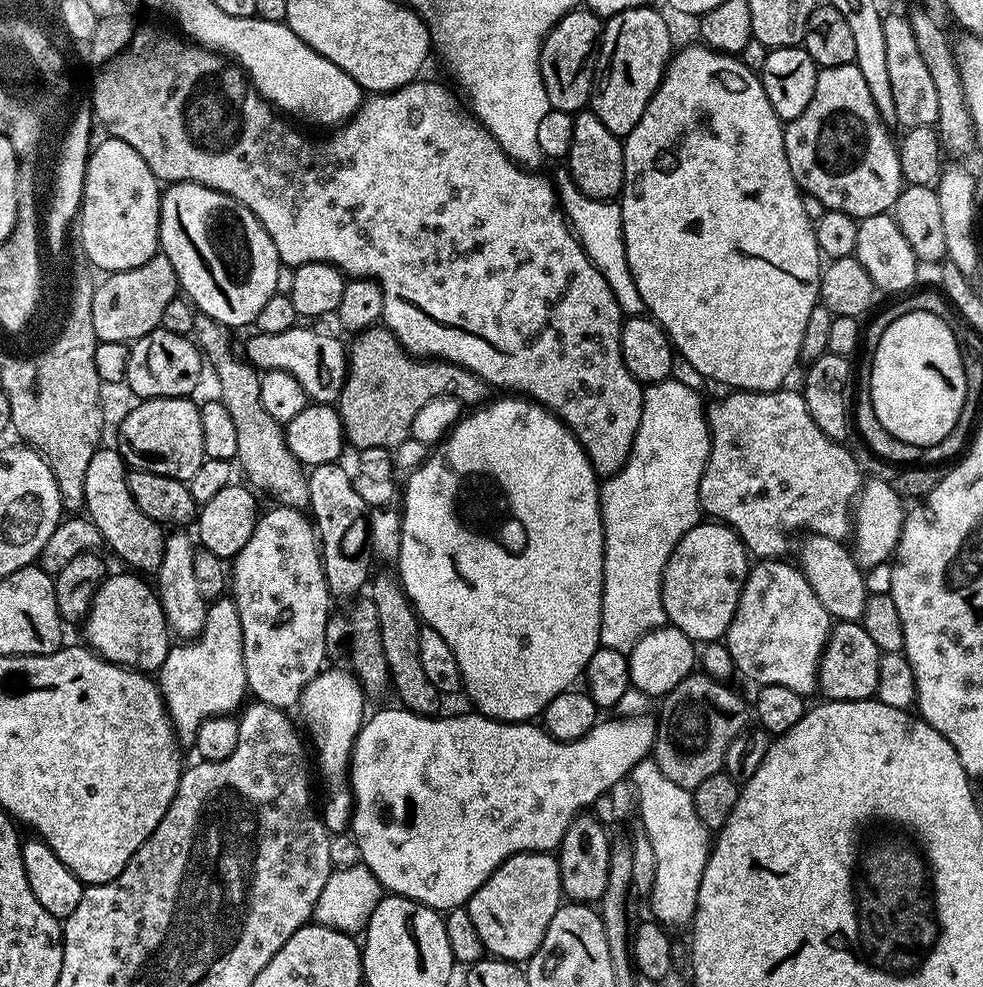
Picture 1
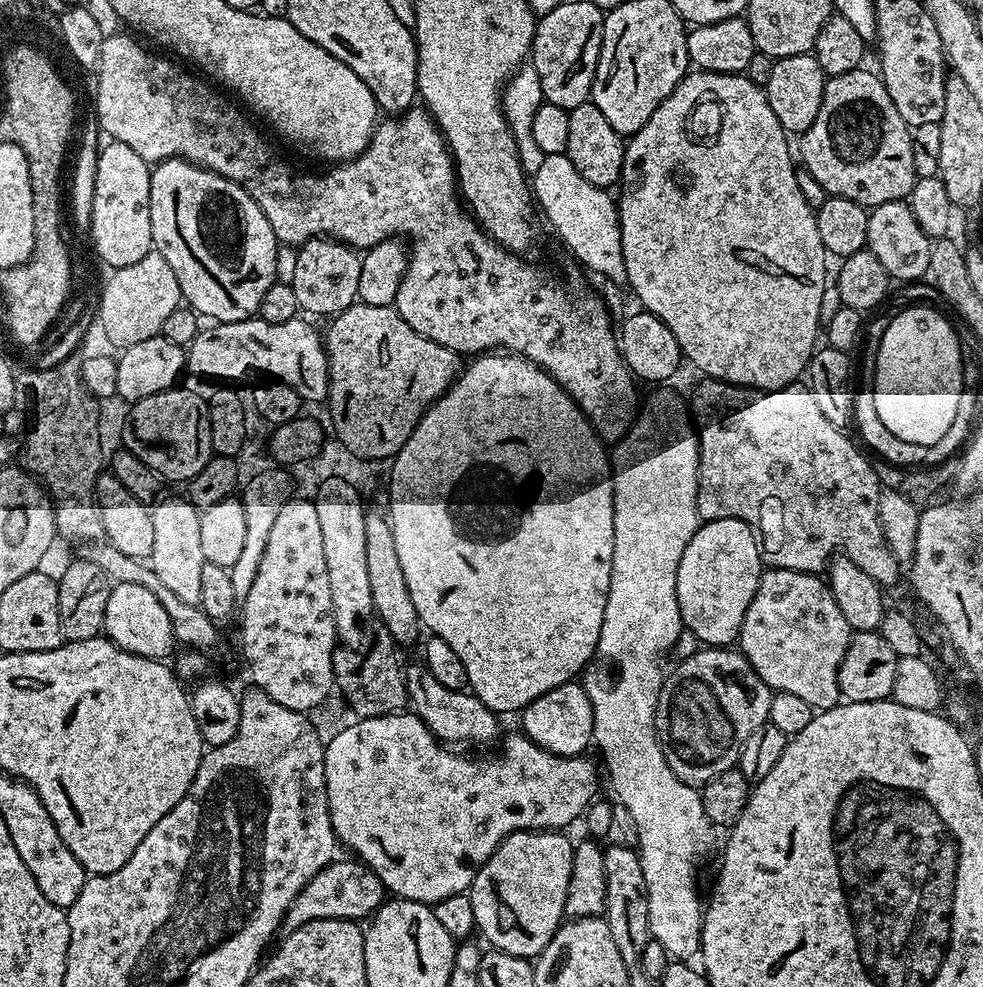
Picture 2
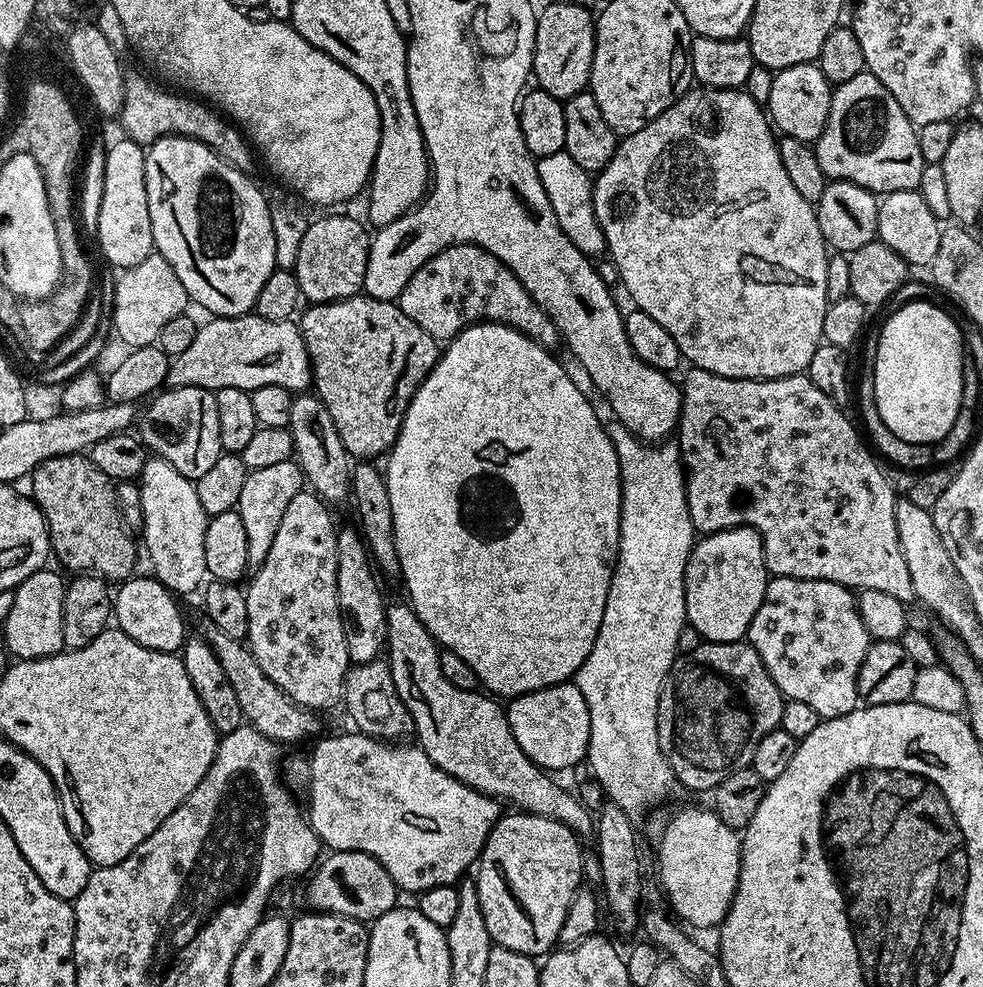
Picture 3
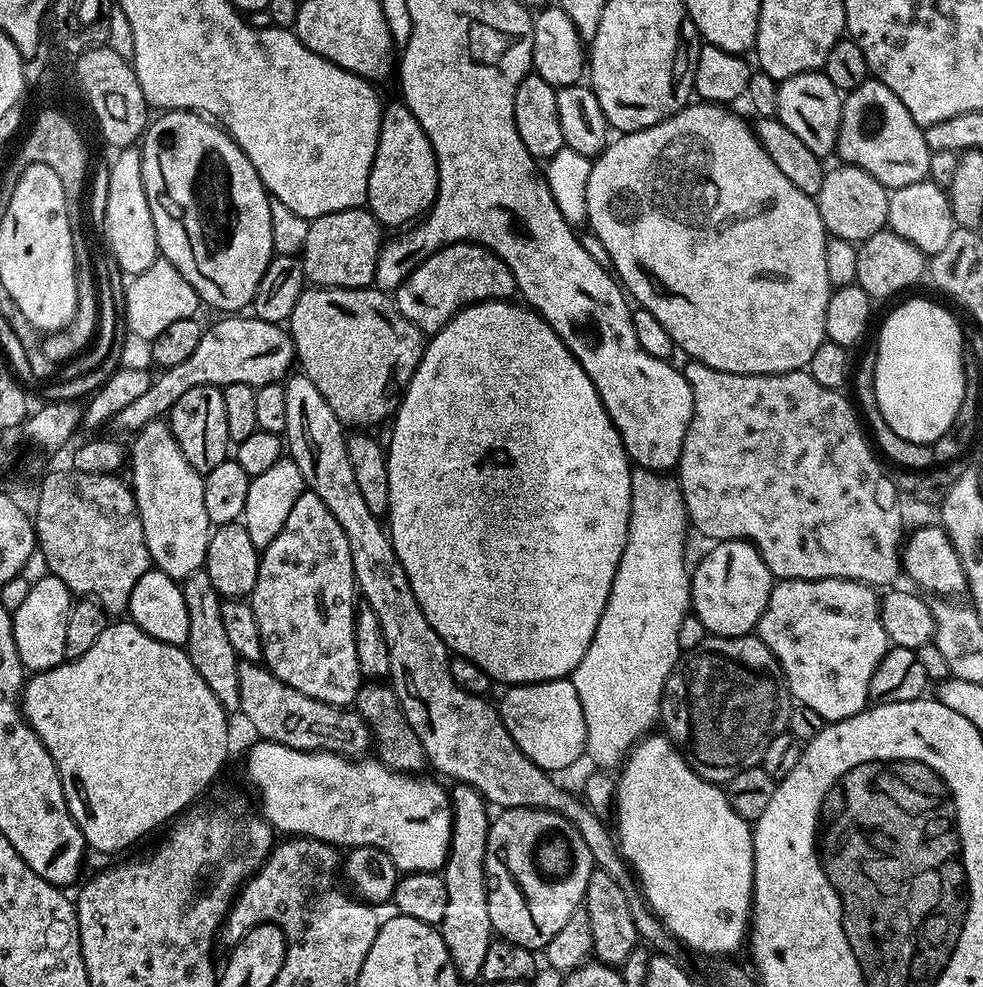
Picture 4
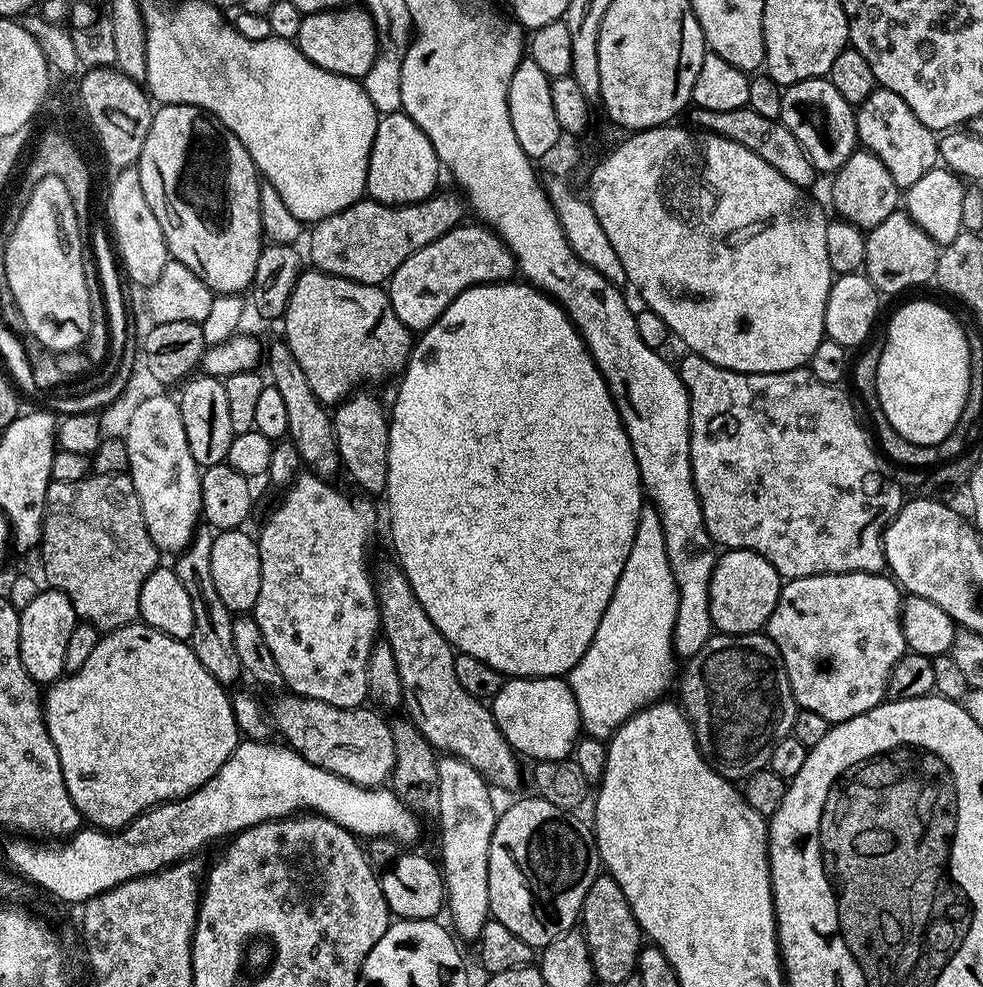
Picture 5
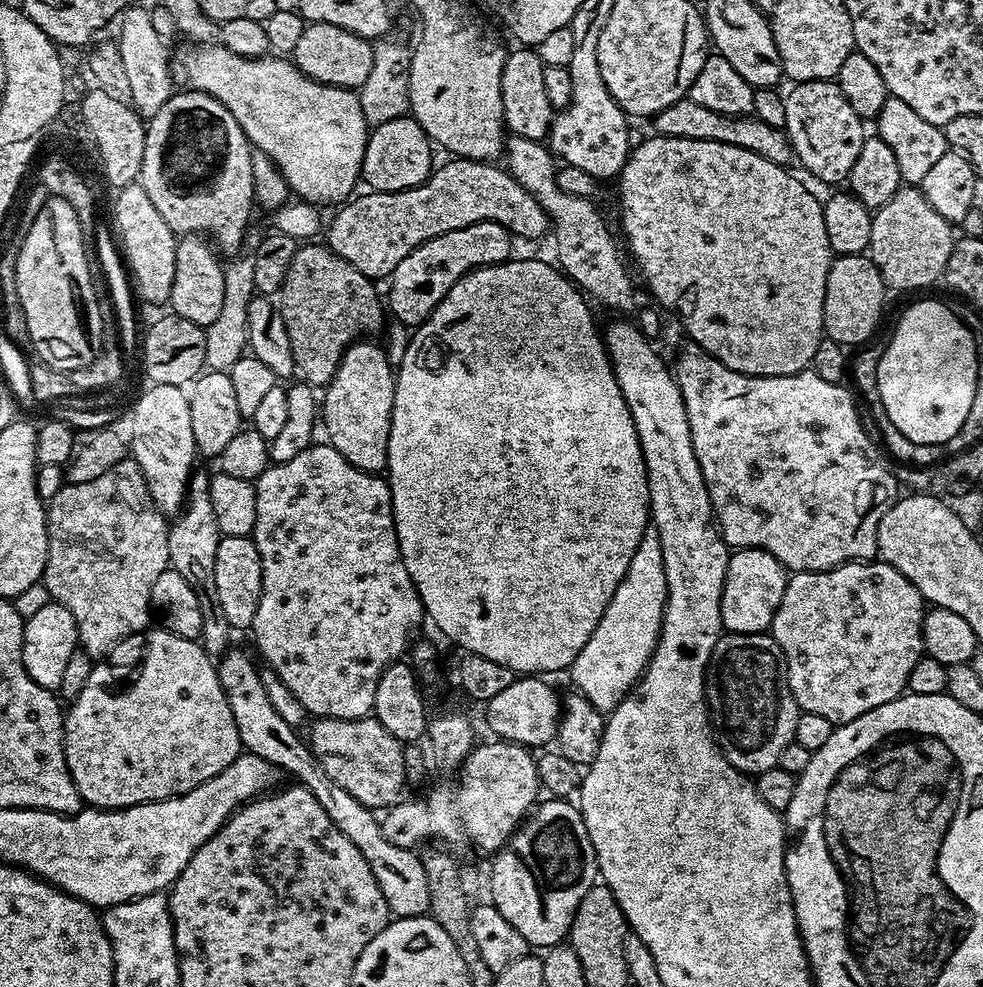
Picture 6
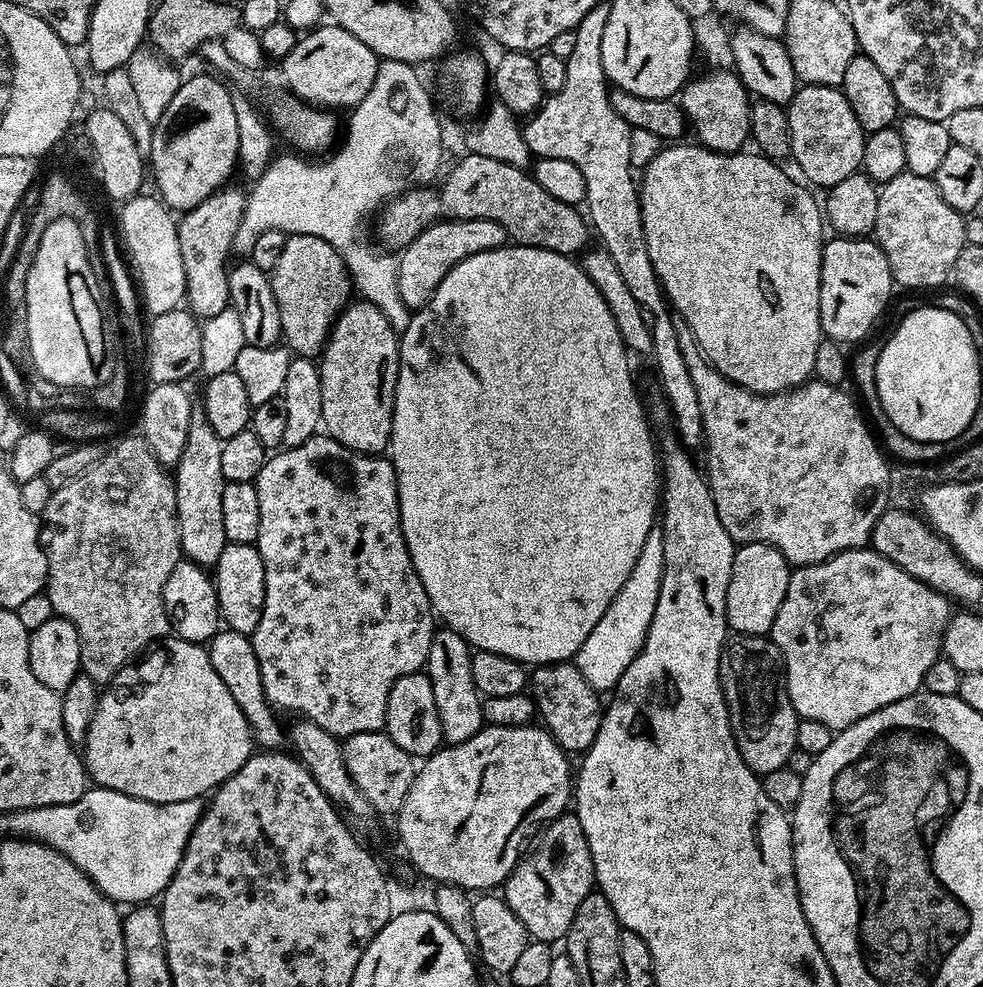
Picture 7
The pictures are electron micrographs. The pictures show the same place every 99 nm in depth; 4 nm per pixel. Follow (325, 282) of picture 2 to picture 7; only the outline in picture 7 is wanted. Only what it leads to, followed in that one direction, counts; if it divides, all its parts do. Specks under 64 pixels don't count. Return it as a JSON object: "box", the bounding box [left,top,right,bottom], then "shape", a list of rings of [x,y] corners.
{"box":[375,152,590,258],"shape":[[[474,152],[464,154],[464,157],[446,172],[443,173],[444,181],[443,176],[439,181],[441,184],[437,192],[432,186],[416,186],[389,200],[380,209],[375,217],[375,239],[385,249],[404,249],[410,242],[414,242],[414,238],[418,238],[418,234],[422,234],[422,230],[426,230],[437,220],[474,218],[498,222],[498,226],[506,230],[509,241],[525,244],[532,249],[554,250],[572,258],[589,247],[590,225],[585,213],[577,205],[560,202],[548,194],[525,169],[515,168],[506,162]]]}

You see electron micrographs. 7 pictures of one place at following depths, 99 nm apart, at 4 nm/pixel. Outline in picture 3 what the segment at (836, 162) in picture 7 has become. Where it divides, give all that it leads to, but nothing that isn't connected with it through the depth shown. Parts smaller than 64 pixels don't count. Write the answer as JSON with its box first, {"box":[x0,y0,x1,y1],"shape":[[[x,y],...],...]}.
{"box":[766,63,833,145],"shape":[[[819,63],[781,68],[772,78],[770,98],[766,105],[767,115],[783,135],[811,145],[820,137],[826,126],[826,118],[830,114],[832,90],[833,85],[829,84],[826,74],[822,74]]]}

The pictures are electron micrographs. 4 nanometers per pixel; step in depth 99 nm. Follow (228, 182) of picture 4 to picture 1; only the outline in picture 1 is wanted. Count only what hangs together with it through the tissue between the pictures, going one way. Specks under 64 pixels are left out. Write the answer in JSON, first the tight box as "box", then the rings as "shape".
{"box":[159,182,281,330],"shape":[[[182,182],[168,184],[160,197],[160,246],[159,251],[170,258],[174,266],[176,283],[183,295],[194,305],[197,313],[209,316],[229,330],[255,325],[258,310],[266,306],[266,301],[277,295],[275,282],[281,266],[278,250],[266,234],[266,230],[250,214],[242,202],[230,198],[213,188],[201,184]]]}

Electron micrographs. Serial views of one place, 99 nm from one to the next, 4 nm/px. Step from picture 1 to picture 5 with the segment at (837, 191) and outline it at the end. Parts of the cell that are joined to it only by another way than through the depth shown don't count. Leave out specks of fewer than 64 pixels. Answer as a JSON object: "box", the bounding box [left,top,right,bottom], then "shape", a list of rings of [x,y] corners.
{"box":[856,87,938,190],"shape":[[[876,87],[856,109],[856,139],[859,147],[866,152],[873,152],[890,170],[890,178],[894,178],[896,185],[907,190],[922,178],[931,168],[937,167],[938,164],[938,136],[937,133],[931,132],[918,118],[914,118],[914,110],[885,88]]]}

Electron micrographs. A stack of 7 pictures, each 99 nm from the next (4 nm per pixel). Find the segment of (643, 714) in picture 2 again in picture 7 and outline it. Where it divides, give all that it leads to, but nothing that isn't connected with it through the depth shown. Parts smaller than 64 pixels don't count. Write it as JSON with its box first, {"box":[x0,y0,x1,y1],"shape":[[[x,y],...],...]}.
{"box":[574,526,664,694],"shape":[[[660,526],[652,527],[650,534],[646,534],[642,554],[638,554],[634,570],[630,570],[630,578],[626,578],[626,583],[622,585],[622,590],[618,590],[614,602],[610,602],[606,614],[598,618],[598,626],[590,630],[590,638],[586,638],[586,642],[582,642],[582,646],[576,652],[574,663],[577,670],[600,694],[615,689],[626,666],[630,666],[630,662],[634,662],[636,655],[644,649],[646,634],[650,630],[650,622],[654,618],[654,610],[658,606],[658,594],[662,586],[663,537],[664,530]]]}

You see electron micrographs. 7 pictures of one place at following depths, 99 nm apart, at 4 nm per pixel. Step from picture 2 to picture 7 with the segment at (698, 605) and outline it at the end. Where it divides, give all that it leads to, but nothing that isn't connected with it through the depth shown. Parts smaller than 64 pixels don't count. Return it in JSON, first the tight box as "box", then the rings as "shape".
{"box":[726,544,790,636],"shape":[[[769,544],[739,545],[734,554],[734,566],[730,570],[730,586],[726,590],[726,618],[729,629],[741,636],[768,636],[774,626],[778,606],[782,606],[782,598],[786,598],[789,575],[790,565],[787,558],[774,546]]]}

